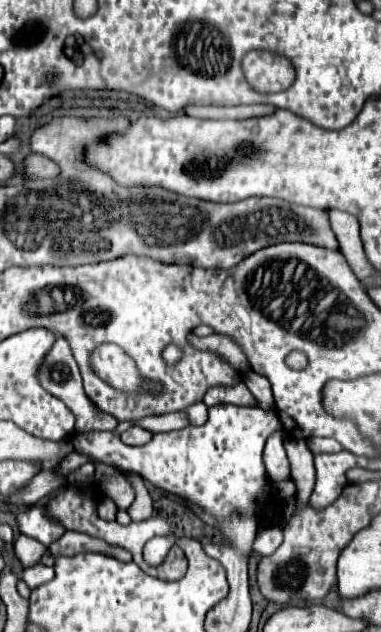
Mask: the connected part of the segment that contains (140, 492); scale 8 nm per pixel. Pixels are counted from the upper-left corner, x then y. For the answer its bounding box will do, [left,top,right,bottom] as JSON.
[125,472,153,522]

